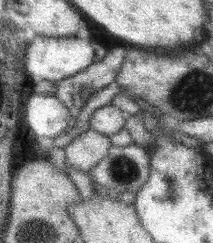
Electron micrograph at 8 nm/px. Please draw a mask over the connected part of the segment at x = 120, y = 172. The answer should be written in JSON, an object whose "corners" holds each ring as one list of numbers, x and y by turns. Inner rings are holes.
{"corners":[[131,143,126,147,110,146,108,155,87,174,100,187,108,187,112,194,120,195,126,191,138,191,149,178,151,170,150,158,144,147]]}

